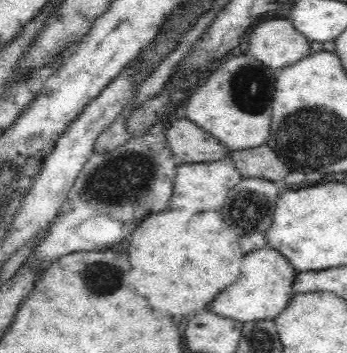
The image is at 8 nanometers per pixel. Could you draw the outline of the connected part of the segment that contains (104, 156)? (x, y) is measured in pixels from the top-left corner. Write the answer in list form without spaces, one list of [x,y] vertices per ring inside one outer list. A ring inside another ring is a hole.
[[[163,130],[131,135],[127,143],[119,145],[117,149],[113,149],[109,153],[92,154],[68,191],[64,208],[58,211],[58,215],[47,229],[47,234],[38,242],[28,260],[22,265],[37,267],[39,261],[51,263],[68,253],[108,250],[113,248],[111,245],[120,245],[127,241],[131,233],[139,227],[143,217],[167,209],[172,196],[178,164],[166,146],[161,147],[159,151],[157,149],[153,151],[153,145],[157,143],[157,140],[164,144],[167,143]]]

